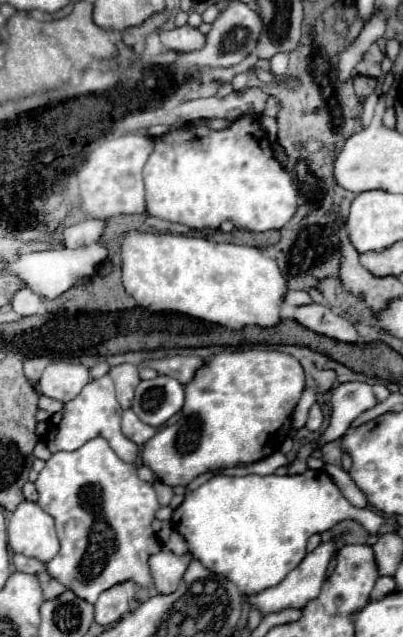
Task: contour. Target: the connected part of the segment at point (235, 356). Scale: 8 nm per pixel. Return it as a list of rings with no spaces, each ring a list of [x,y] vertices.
[[[226,349],[221,353],[213,353],[205,359],[205,363],[197,369],[193,379],[185,385],[185,405],[181,409],[181,417],[177,423],[161,429],[143,445],[141,459],[143,465],[151,467],[159,481],[175,487],[189,485],[195,477],[215,471],[227,469],[235,465],[251,465],[279,451],[287,433],[291,431],[291,417],[305,389],[305,373],[301,363],[281,351],[257,351],[257,349]]]

